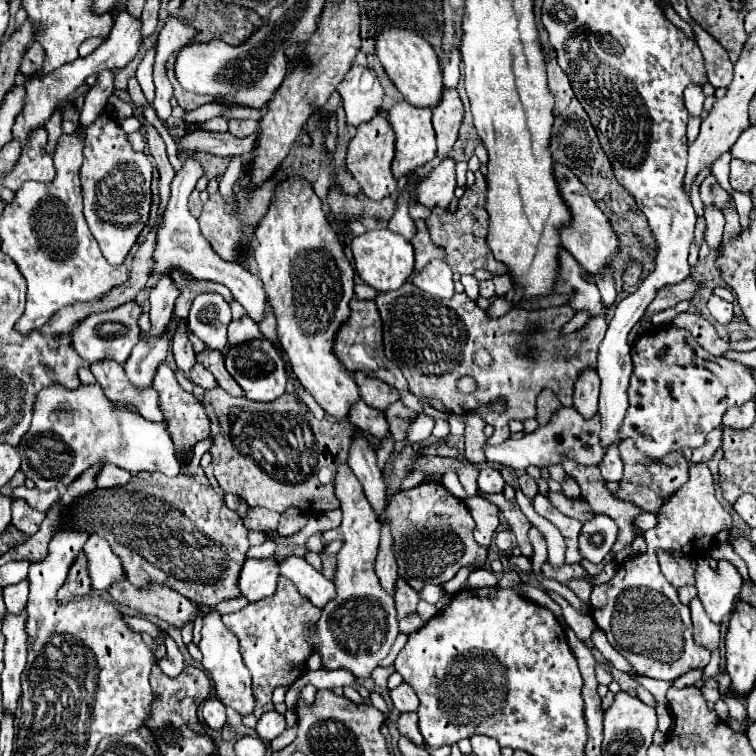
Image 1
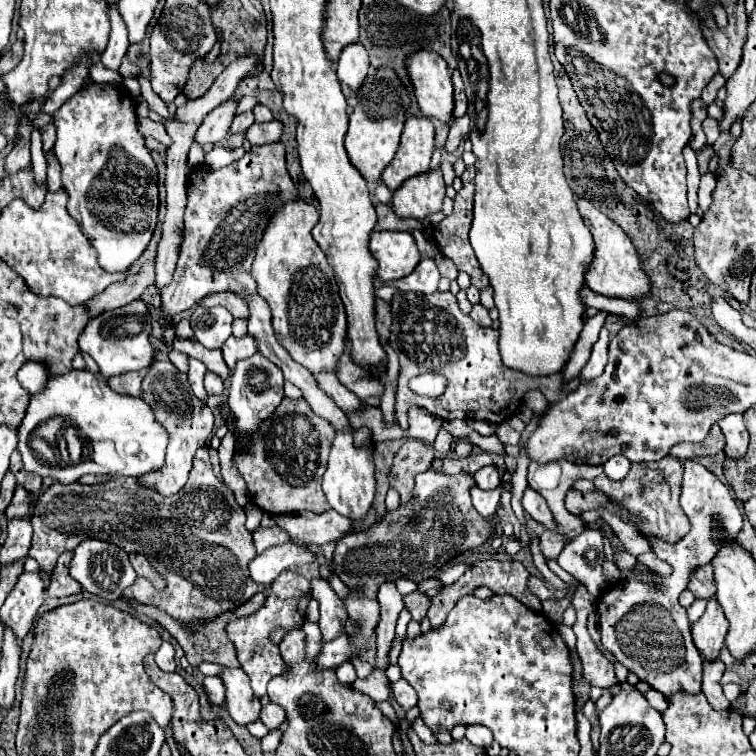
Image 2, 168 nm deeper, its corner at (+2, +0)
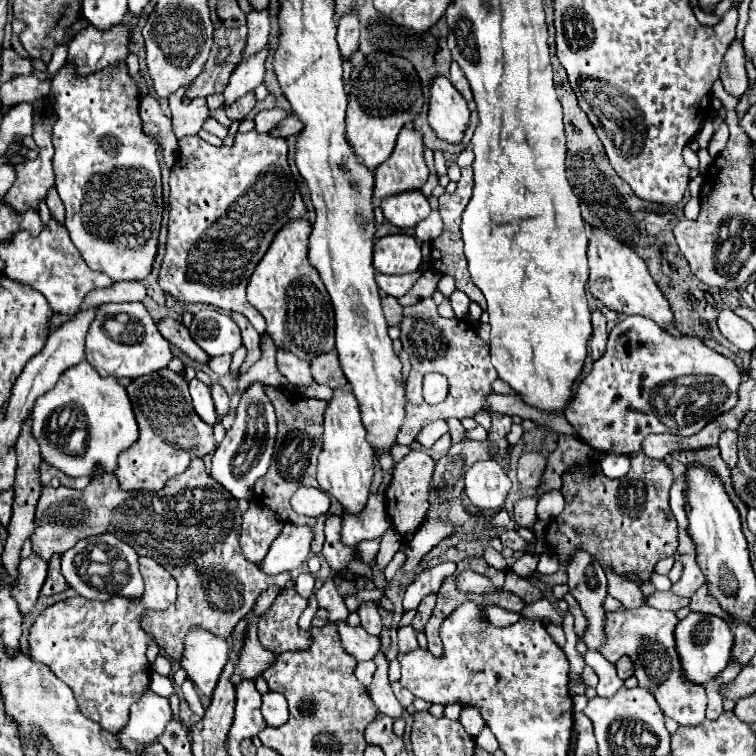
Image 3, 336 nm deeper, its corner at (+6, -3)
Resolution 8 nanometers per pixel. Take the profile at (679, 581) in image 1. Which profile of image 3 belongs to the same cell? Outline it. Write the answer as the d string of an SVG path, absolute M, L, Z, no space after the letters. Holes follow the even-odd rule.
M702 586L694 592L694 596L690 598L690 610L692 612L706 612L706 614L716 614L720 618L724 618L728 624L734 624L732 622L732 616L728 616L728 612L722 610L722 606L716 602L716 598L710 596L708 588Z

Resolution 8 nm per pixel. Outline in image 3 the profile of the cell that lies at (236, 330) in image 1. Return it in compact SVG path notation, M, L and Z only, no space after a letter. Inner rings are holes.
M224 354L224 356L220 356L220 358L210 358L210 360L208 360L208 368L210 368L214 374L224 376L224 374L228 374L230 360L232 360L232 356L228 356L228 354Z

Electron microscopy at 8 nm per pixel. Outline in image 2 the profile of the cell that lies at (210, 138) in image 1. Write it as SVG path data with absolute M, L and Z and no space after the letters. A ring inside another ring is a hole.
M280 121L252 123L252 127L248 127L248 131L244 131L244 139L250 145L266 145L266 143L278 141L280 133L282 133L282 123Z

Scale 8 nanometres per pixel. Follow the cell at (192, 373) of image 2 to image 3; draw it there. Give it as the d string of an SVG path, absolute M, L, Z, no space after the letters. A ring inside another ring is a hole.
M192 380L190 382L190 396L192 396L192 406L196 410L196 414L210 426L214 426L218 422L218 414L214 410L214 402L210 396L210 388L206 384L202 384L200 380Z

